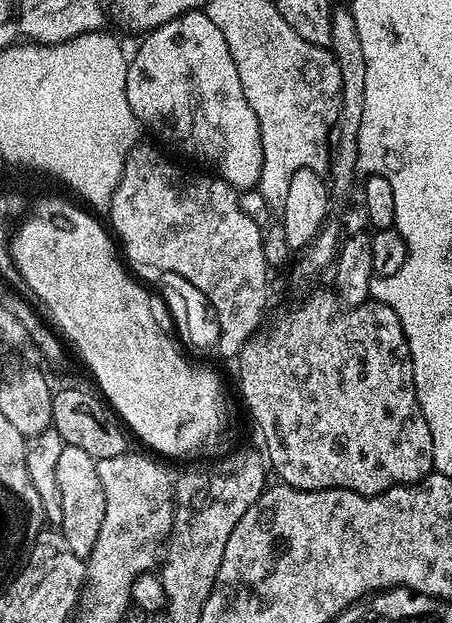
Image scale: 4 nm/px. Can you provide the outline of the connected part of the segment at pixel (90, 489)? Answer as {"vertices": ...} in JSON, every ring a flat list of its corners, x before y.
{"vertices":[[68,447,61,449,61,457,57,460,57,485,61,488,61,530,66,550,72,551,78,559,87,560,93,553,93,545,97,545,97,533,101,533,101,517,105,517,105,489,101,489,101,477,97,477,96,459,85,449]]}

